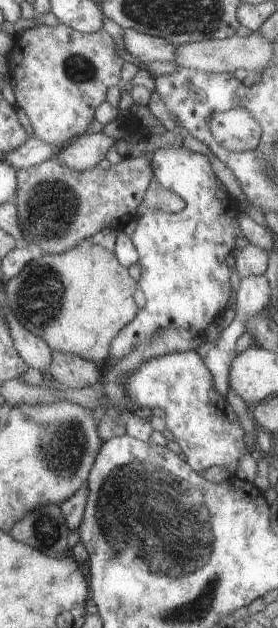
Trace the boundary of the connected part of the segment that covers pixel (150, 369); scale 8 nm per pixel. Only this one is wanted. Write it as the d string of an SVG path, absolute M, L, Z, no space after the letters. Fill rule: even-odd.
M195 350L145 360L124 379L124 385L124 392L135 406L151 410L161 407L165 411L167 429L180 445L189 467L199 475L215 466L227 468L234 475L241 457L256 449L247 449L238 415L217 391L210 369Z

